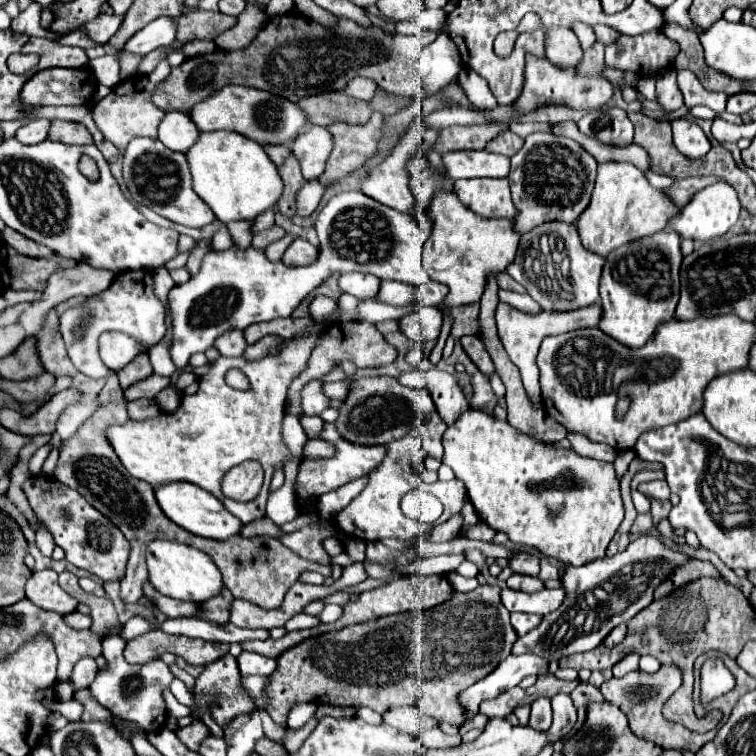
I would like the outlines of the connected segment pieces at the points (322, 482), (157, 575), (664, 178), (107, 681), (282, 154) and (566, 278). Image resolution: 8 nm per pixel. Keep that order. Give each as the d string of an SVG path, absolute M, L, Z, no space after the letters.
M324 423L324 431L322 431L322 439L330 441L334 447L336 447L336 455L330 457L330 459L304 459L300 463L300 469L298 469L298 479L296 479L296 485L298 485L298 493L302 497L302 487L306 487L306 495L308 495L308 511L312 509L314 505L314 495L320 497L322 493L328 493L332 489L338 489L340 485L364 475L364 473L370 473L372 469L376 469L382 461L384 461L384 455L388 453L386 445L372 445L372 447L360 447L358 443L348 443L346 439L340 439L338 431L336 431L336 425L334 423Z
M160 539L152 541L146 551L146 565L148 565L148 581L152 583L152 587L158 593L172 599L204 603L216 597L224 587L222 575L208 555L176 541L160 541Z
M648 171L646 173L646 177L648 177L648 181L650 181L650 185L652 187L656 187L656 189L670 189L670 183L672 181L676 181L676 177L668 177L668 175L660 175L660 173L654 173L654 171Z
M106 637L102 641L102 655L106 657L108 665L106 669L98 671L94 683L90 685L90 691L96 697L96 701L106 709L110 709L112 715L126 721L134 721L148 733L164 729L168 719L168 713L164 707L164 689L170 687L170 683L174 681L170 667L162 659L144 663L144 665L126 663L126 659L122 657L120 637L110 637L110 639Z
M264 145L264 149L266 149L270 161L272 161L274 165L278 165L278 167L280 167L280 163L284 163L284 159L288 159L288 155L290 155L290 149L284 147L284 145Z
M544 223L522 235L520 247L508 273L526 287L528 295L540 303L544 311L576 311L600 301L598 285L604 267L604 257L586 251L580 243L574 225Z

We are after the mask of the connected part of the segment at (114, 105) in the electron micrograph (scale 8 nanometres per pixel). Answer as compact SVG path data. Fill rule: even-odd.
M162 59L160 65L150 75L134 75L126 81L120 81L104 99L100 99L92 107L92 117L96 127L104 133L104 137L118 147L120 153L124 153L124 147L134 137L158 137L158 125L160 119L164 119L164 111L152 103L152 91L170 75L170 65ZM130 87L130 89L126 89Z

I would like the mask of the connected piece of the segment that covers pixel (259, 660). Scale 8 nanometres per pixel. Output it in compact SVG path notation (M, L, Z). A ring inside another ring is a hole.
M242 651L242 655L238 657L238 667L242 677L248 675L272 675L276 669L276 659L268 659L264 655L258 653L250 653L250 651Z

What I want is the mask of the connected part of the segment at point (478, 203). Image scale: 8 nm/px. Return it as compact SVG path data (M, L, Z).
M458 179L454 193L480 217L516 217L508 179Z

